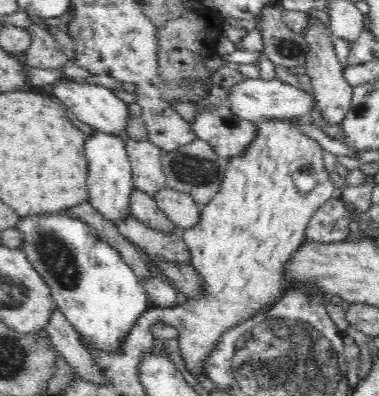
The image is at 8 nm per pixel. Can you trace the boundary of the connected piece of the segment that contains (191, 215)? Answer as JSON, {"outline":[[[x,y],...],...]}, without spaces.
{"outline":[[[166,185],[154,197],[158,201],[158,207],[170,217],[172,225],[178,227],[180,231],[186,231],[198,223],[202,209],[196,205],[192,195],[180,193]]]}

